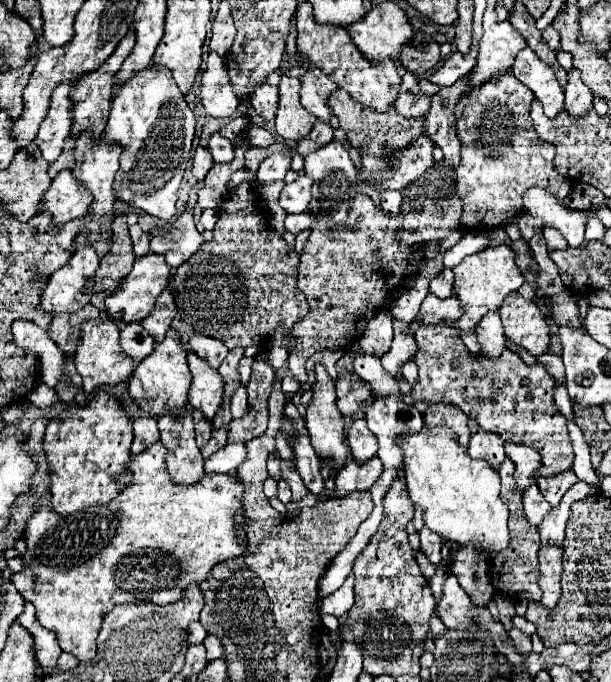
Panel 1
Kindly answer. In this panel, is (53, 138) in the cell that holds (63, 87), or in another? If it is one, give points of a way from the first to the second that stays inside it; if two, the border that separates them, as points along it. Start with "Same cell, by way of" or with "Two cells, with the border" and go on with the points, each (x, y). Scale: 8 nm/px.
Same cell, by way of (60, 100), (58, 136)

